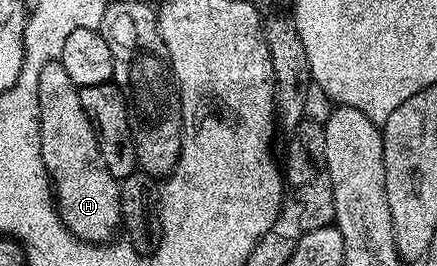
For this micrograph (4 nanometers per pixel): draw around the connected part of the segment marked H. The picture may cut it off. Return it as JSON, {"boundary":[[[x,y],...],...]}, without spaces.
{"boundary":[[[47,61],[39,70],[40,152],[44,160],[44,168],[50,177],[58,215],[61,216],[66,229],[75,238],[81,238],[84,242],[106,244],[119,233],[122,225],[120,182],[119,179],[112,176],[112,172],[108,172],[108,167],[104,165],[104,156],[100,156],[100,144],[96,140],[96,132],[84,112],[84,104],[80,104],[79,89],[79,86],[72,84],[72,80],[68,80],[68,72],[64,72],[61,61]]]}

